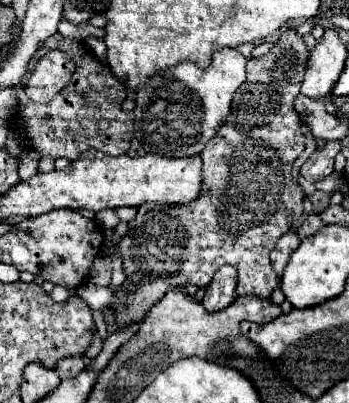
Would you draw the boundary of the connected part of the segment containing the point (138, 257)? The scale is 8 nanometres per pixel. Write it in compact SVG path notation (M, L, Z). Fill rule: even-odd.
M286 30L266 56L250 58L246 64L246 82L236 90L232 110L226 122L202 150L204 194L196 202L184 206L144 204L142 208L138 208L136 218L128 222L130 232L122 238L118 252L124 256L124 272L126 278L134 282L136 292L128 292L128 298L132 302L130 308L114 308L118 326L140 322L144 314L170 288L182 288L188 282L196 286L208 286L214 272L224 264L230 264L238 270L238 296L270 298L272 292L280 286L280 276L272 270L268 254L272 246L278 242L278 238L288 232L290 218L294 222L304 212L304 192L292 180L292 164L304 152L304 136L300 132L300 116L294 110L294 98L300 92L306 62L308 48L304 40L296 34L296 30Z

